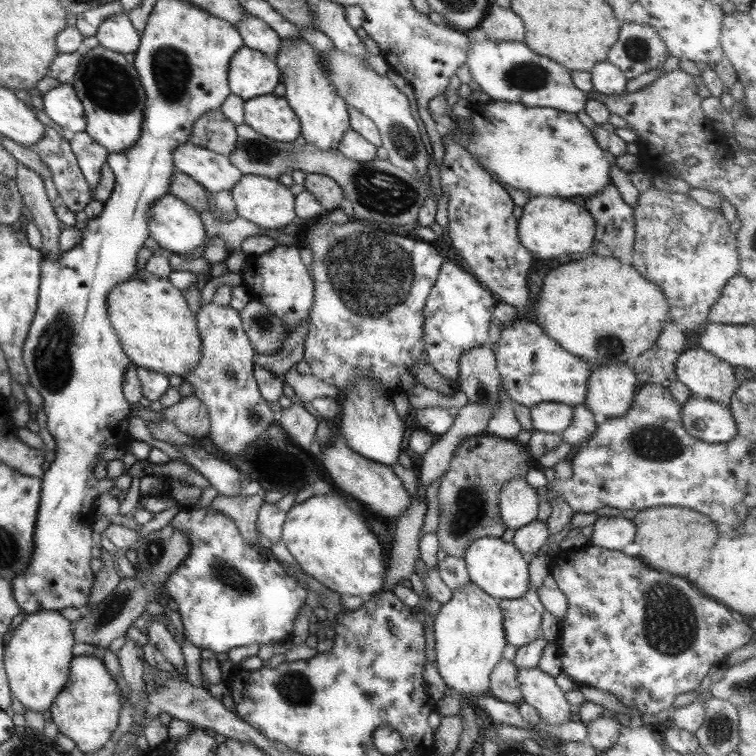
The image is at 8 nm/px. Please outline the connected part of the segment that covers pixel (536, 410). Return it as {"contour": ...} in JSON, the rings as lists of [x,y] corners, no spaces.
{"contour":[[[540,403],[531,408],[534,429],[559,436],[570,427],[573,415],[574,407],[562,403]]]}

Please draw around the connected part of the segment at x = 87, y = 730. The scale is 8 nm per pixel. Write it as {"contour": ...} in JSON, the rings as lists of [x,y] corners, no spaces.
{"contour":[[[80,655],[72,659],[66,686],[58,693],[49,709],[59,732],[73,740],[76,748],[88,754],[102,748],[116,730],[122,708],[121,696],[121,688],[110,676],[102,658]]]}

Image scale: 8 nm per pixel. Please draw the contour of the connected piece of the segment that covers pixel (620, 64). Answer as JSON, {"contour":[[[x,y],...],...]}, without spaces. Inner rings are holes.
{"contour":[[[621,23],[618,40],[608,52],[608,60],[628,79],[662,68],[669,57],[657,30],[648,25]]]}

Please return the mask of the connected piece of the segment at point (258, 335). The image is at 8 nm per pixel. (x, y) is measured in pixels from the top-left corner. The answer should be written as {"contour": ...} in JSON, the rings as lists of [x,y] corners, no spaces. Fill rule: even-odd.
{"contour":[[[253,298],[239,310],[239,315],[252,349],[258,355],[264,353],[272,356],[282,350],[282,343],[290,332],[285,331],[283,322],[264,304]]]}

